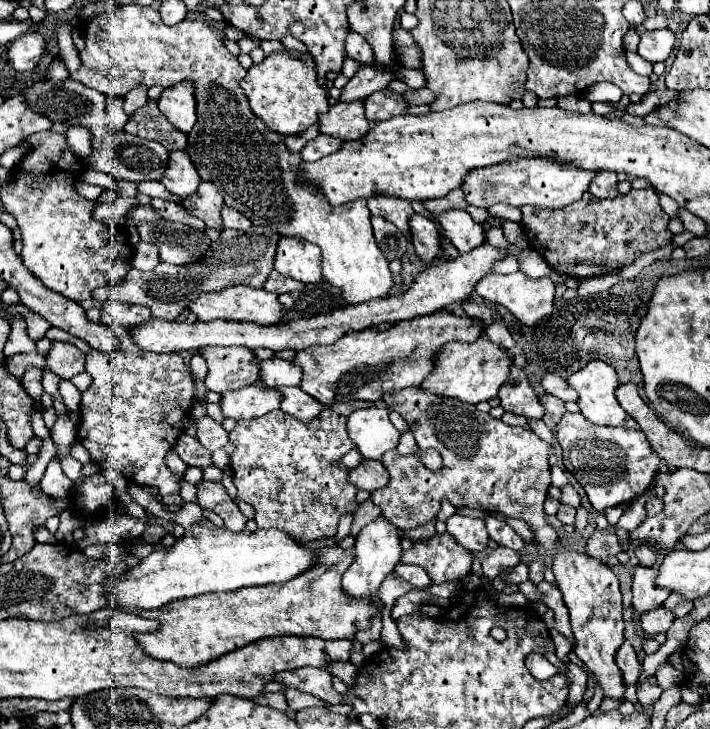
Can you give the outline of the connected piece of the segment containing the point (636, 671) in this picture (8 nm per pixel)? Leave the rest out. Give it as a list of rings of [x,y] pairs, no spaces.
[[[624,641],[622,647],[616,651],[616,665],[618,665],[620,671],[622,671],[622,679],[624,679],[626,685],[638,683],[642,665],[640,665],[640,661],[638,661],[638,657],[636,657],[636,651],[634,651],[634,647],[630,645],[630,641]]]

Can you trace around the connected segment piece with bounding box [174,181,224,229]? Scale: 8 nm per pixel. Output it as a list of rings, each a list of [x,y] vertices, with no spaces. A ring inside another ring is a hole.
[[[202,181],[196,189],[194,195],[186,197],[186,199],[178,199],[174,197],[174,201],[182,207],[188,209],[190,215],[194,215],[196,219],[204,221],[206,227],[222,227],[222,219],[220,219],[220,211],[222,211],[222,195],[218,193],[218,189],[214,187],[214,183],[210,181]]]

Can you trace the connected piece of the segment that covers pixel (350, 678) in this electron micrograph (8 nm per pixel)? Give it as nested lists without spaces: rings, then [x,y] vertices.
[[[332,663],[330,667],[328,667],[328,673],[330,675],[336,675],[338,679],[342,679],[344,683],[346,683],[346,687],[348,689],[352,689],[354,687],[354,683],[356,683],[356,667],[352,665],[352,663]]]

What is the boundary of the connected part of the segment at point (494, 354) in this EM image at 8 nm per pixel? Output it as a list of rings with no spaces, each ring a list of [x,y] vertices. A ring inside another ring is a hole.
[[[476,339],[474,343],[446,343],[440,347],[434,355],[434,369],[426,375],[426,379],[420,383],[420,389],[430,391],[440,397],[452,397],[460,399],[464,403],[480,403],[490,401],[498,395],[500,385],[506,381],[510,373],[512,359],[508,353],[492,343],[490,339]]]

